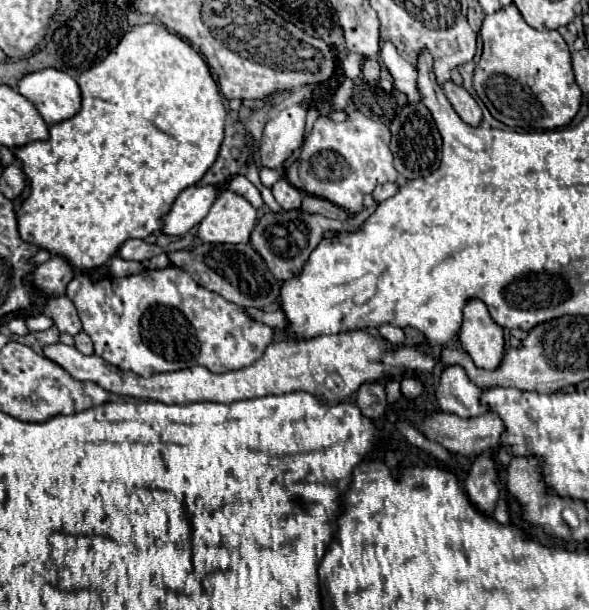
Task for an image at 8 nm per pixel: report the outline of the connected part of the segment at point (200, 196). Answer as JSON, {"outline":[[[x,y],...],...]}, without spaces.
{"outline":[[[191,185],[179,193],[171,211],[163,217],[161,231],[167,235],[185,235],[195,227],[211,209],[219,195],[217,185]]]}

